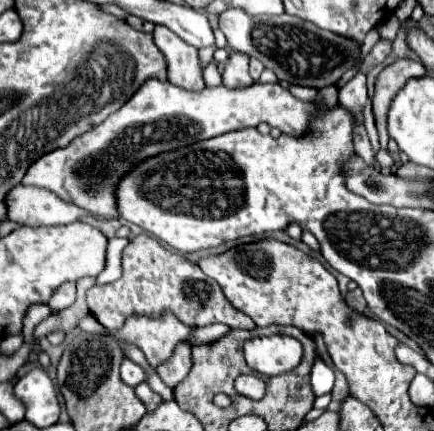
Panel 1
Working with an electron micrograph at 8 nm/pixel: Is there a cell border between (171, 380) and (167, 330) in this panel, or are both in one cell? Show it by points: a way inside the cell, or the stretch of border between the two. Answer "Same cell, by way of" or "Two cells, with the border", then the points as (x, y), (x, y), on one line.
Two cells, with the border (155, 369), (172, 355), (177, 343), (190, 341)

